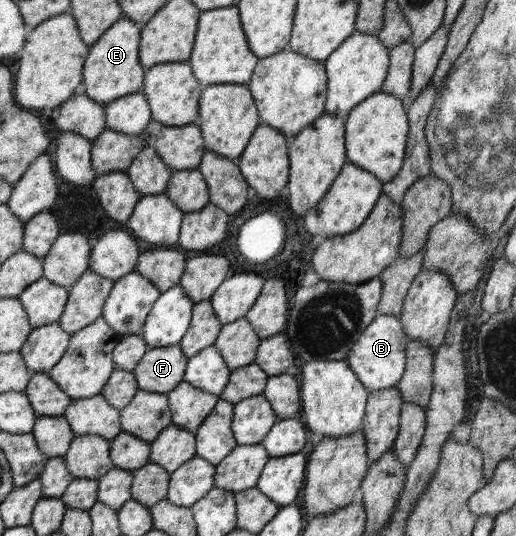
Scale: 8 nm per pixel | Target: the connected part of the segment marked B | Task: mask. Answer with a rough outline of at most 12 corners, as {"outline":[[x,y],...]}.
{"outline":[[378,314],[346,361],[369,392],[395,387],[408,341]]}

